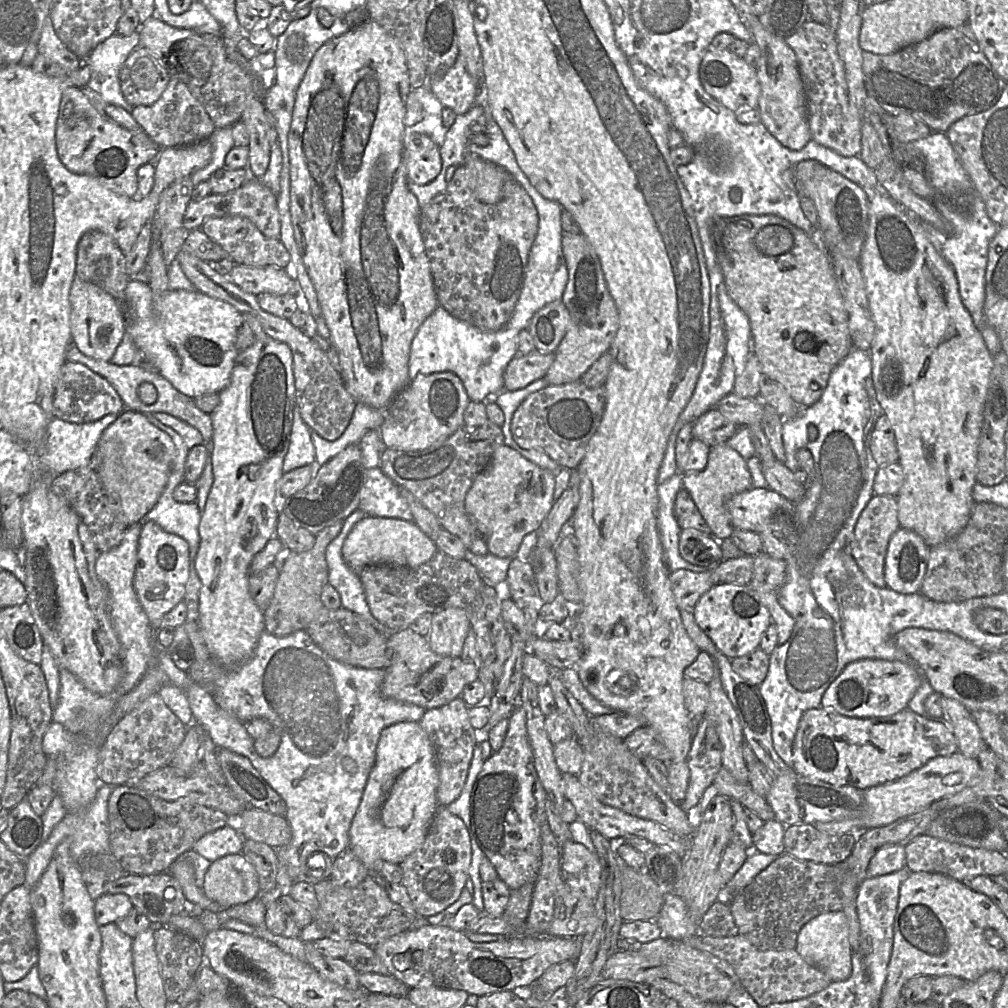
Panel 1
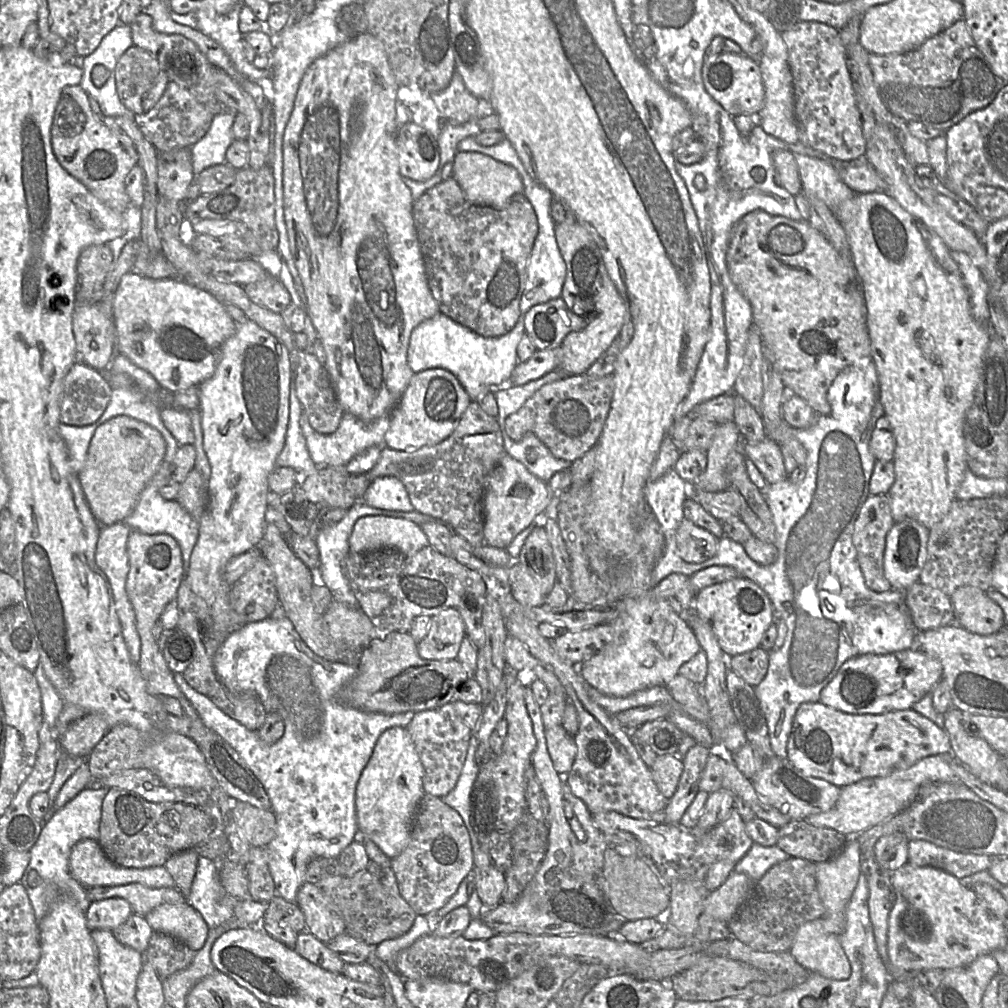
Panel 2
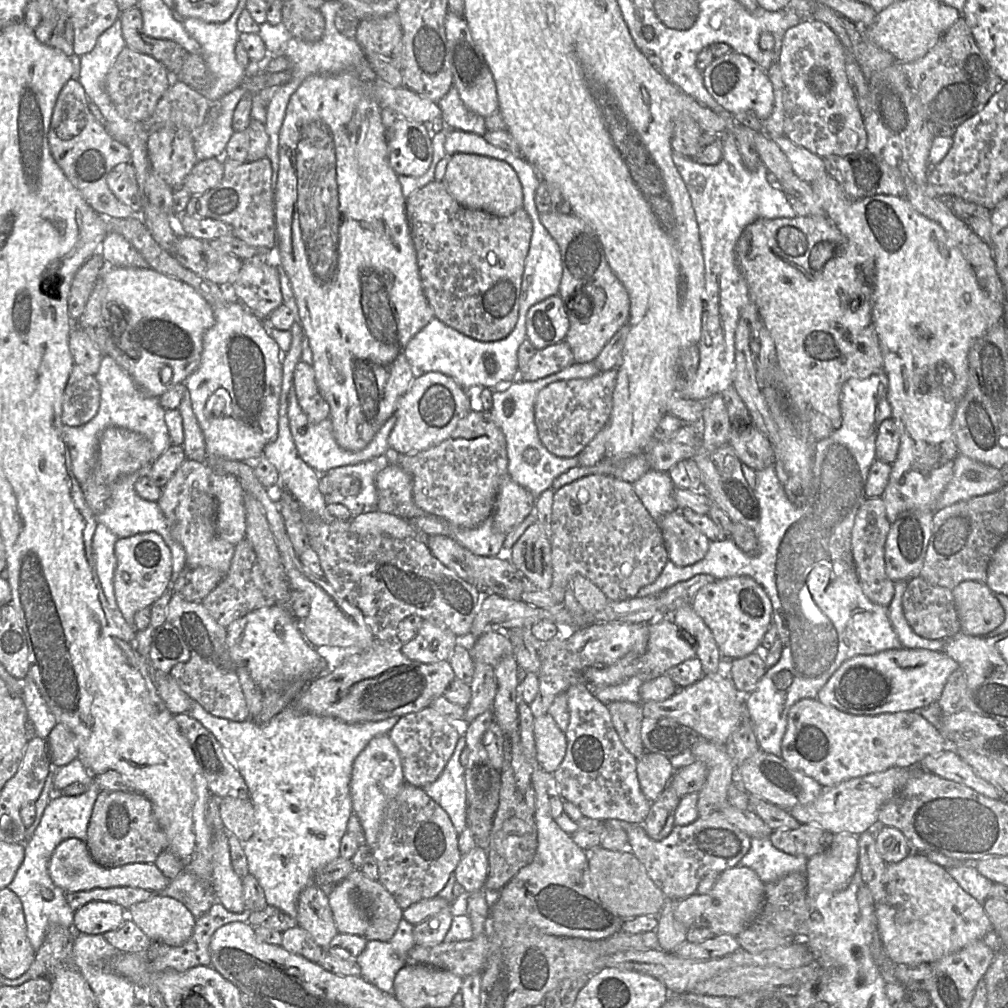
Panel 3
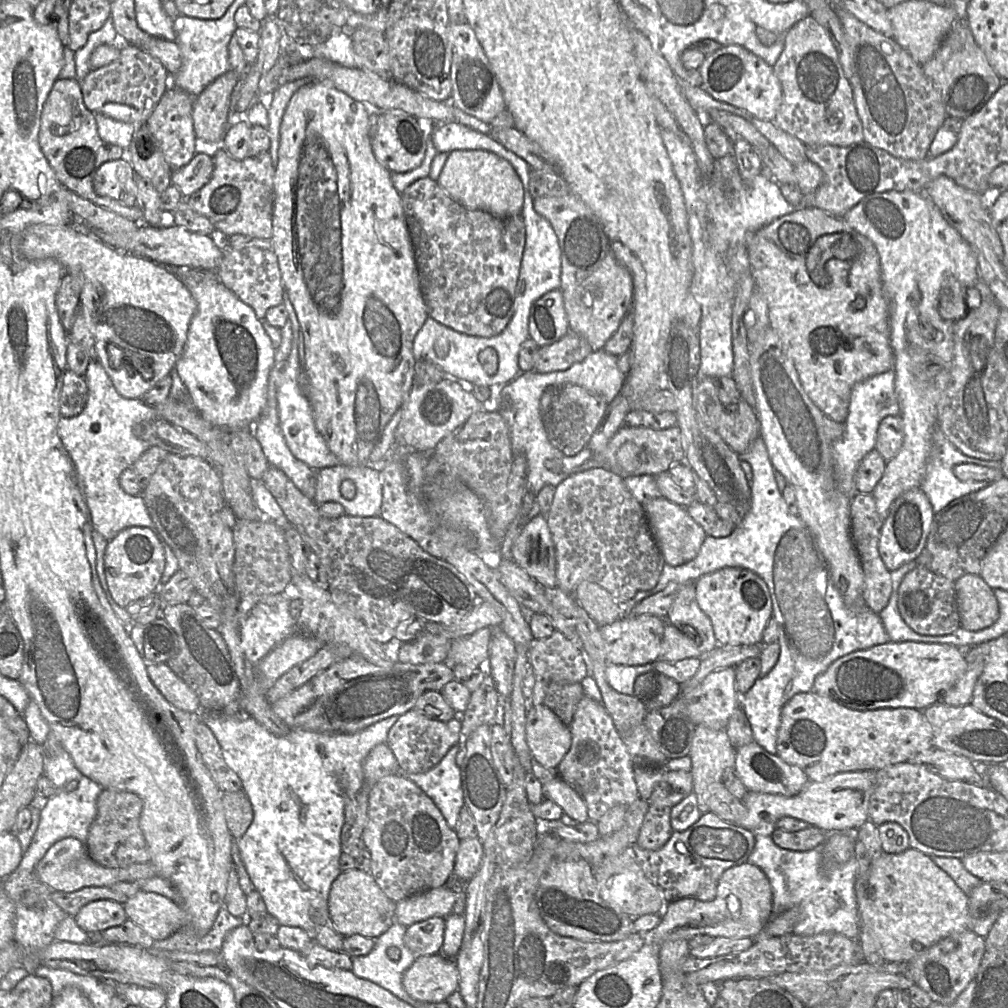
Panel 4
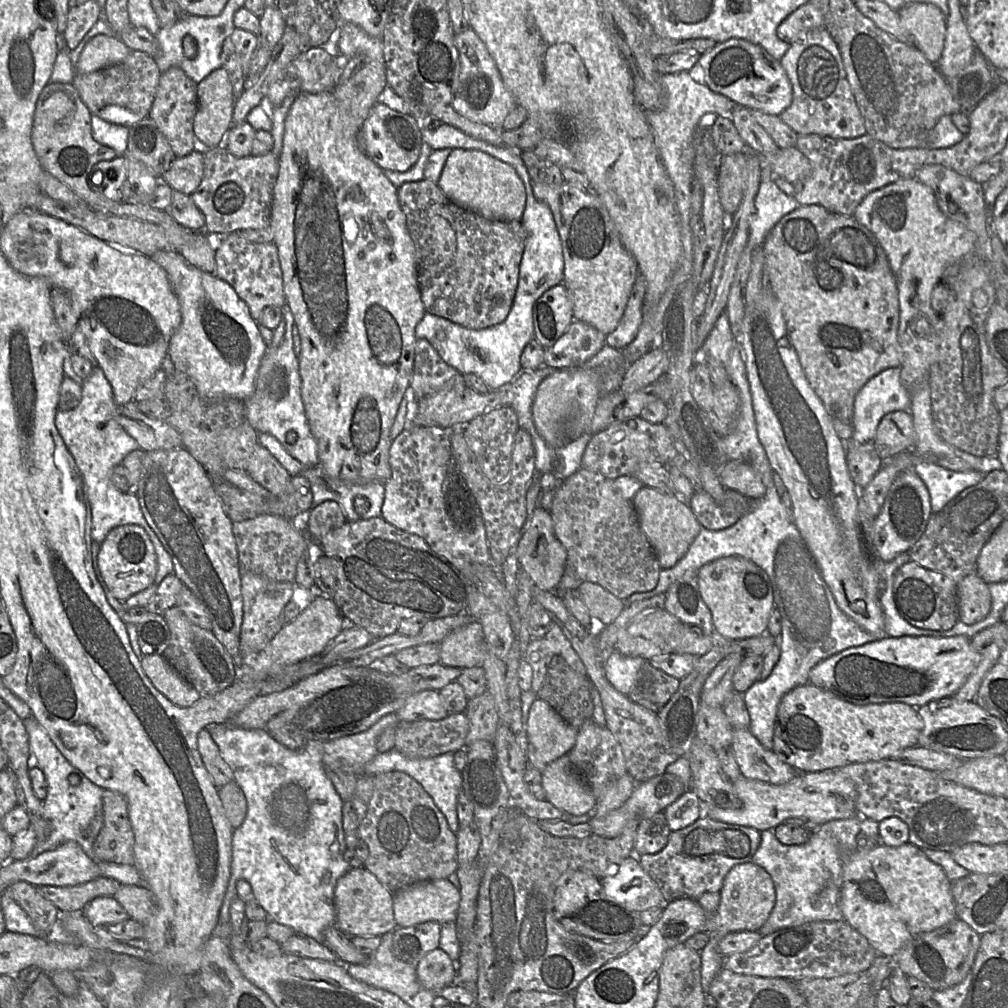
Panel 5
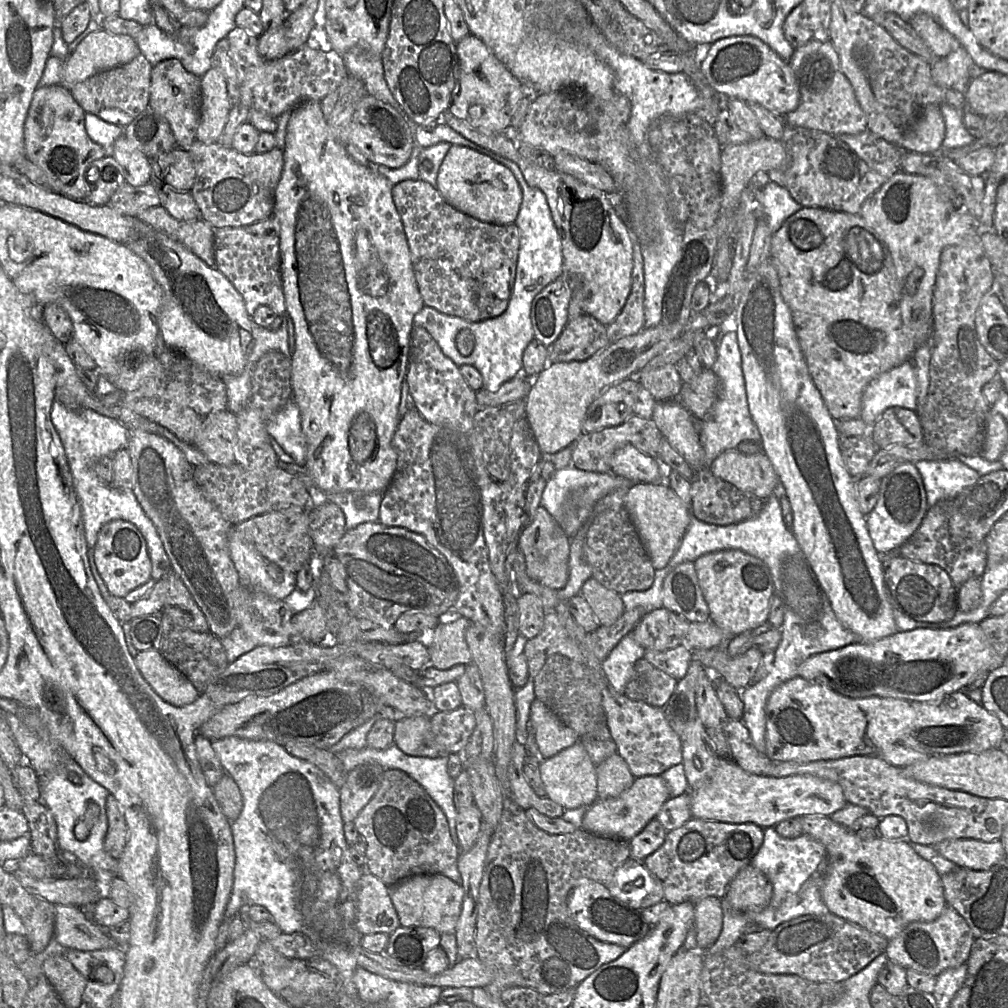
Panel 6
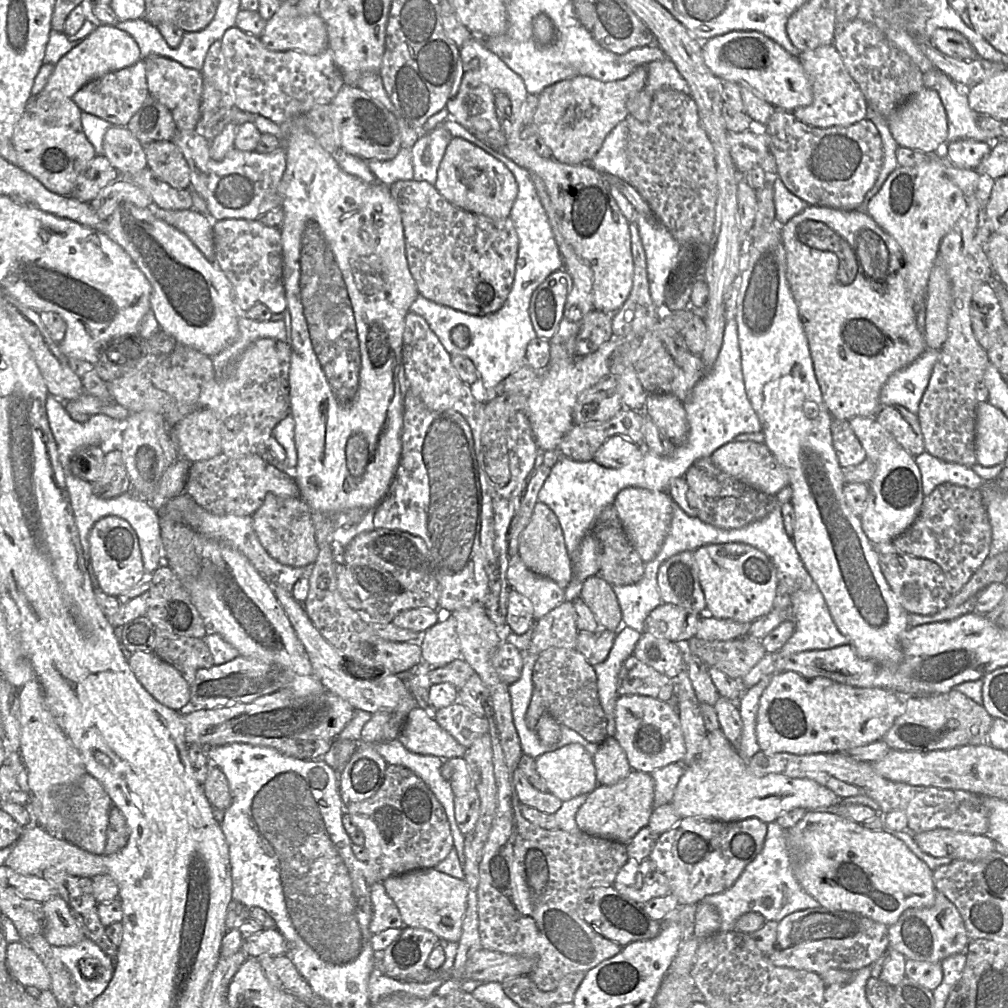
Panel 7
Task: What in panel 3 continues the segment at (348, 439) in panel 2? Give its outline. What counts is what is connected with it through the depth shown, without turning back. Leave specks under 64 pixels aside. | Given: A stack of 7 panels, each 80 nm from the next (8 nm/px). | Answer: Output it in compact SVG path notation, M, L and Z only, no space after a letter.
M293 385L288 394L287 416L298 456L316 472L322 473L323 475L337 467L355 465L377 458L385 459L387 456L392 455L392 451L389 450L388 446L388 437L396 422L394 415L382 425L371 442L365 448L358 451L342 449L336 443L333 436L332 423L329 418L317 424L311 423L308 420L299 406Z

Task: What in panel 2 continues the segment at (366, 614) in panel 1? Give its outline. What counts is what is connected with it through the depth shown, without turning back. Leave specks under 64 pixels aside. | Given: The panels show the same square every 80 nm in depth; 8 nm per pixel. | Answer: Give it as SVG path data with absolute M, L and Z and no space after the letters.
M356 502L347 512L347 514L334 525L320 528L317 530L314 538L319 551L319 566L317 577L331 591L334 600L337 600L346 606L361 610L358 601L350 588L349 582L344 574L343 567L347 553L349 552L348 538L351 534L355 522L363 516L385 515L385 510L370 507L363 502Z

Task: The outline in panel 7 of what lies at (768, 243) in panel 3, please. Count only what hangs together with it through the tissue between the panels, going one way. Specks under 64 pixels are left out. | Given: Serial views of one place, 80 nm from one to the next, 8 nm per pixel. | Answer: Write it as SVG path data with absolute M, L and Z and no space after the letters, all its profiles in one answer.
M812 205L781 225L780 234L786 254L787 281L798 308L799 317L808 341L814 373L829 413L833 418L841 420L850 420L856 416L875 417L882 407L880 404L881 389L890 375L911 364L928 349L924 335L917 328L916 313L912 302L908 298L903 255L899 245L864 211L845 211Z

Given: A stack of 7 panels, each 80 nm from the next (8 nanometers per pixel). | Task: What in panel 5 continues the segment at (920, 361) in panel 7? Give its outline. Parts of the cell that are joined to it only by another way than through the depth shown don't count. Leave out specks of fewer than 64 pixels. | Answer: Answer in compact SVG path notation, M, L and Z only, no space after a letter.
M901 367L888 368L871 378L857 393L852 419L853 435L851 442L862 444L874 442L877 428L883 416L895 411L911 411L911 394L901 381Z

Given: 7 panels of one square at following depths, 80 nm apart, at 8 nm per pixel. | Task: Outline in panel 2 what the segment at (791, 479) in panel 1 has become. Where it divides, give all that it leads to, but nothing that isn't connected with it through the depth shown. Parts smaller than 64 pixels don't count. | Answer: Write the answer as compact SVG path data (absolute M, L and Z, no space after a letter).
M766 438L757 443L745 442L742 453L759 470L767 485L781 482L788 477L779 445Z

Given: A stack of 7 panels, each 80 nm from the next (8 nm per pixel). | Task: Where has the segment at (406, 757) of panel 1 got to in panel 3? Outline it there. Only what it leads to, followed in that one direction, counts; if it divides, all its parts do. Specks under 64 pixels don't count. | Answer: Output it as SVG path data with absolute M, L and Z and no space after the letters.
M389 735L373 738L356 758L351 778L352 810L359 818L371 850L377 844L387 804L398 794L404 783L400 755Z

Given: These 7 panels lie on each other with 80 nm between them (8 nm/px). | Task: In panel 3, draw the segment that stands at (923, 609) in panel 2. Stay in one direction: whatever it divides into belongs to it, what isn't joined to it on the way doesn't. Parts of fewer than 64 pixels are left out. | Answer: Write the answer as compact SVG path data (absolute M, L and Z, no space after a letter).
M920 575L907 581L902 597L904 616L913 631L923 638L930 640L948 639L960 632L953 593L951 590L932 585Z

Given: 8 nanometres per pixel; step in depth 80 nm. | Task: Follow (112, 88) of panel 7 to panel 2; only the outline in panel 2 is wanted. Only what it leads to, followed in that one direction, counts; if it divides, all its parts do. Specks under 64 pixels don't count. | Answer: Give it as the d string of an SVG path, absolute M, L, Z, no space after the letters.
M133 45L117 61L115 82L122 104L134 114L142 114L159 101L169 78L156 58Z

